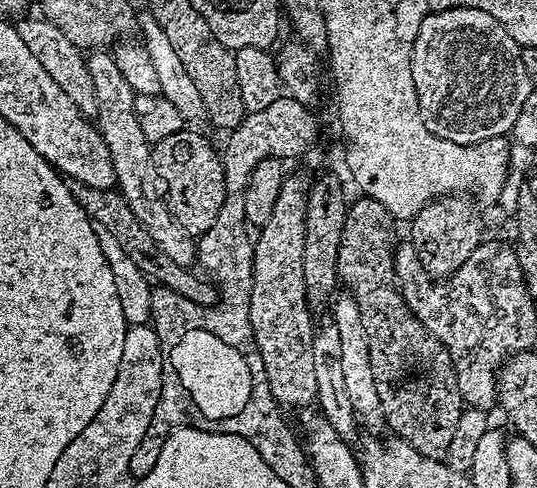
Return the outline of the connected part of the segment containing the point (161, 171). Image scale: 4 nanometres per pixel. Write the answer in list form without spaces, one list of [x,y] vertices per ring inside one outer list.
[[[182,129],[152,144],[153,172],[163,192],[171,217],[188,235],[200,237],[211,229],[225,199],[224,165],[218,148],[213,148],[197,131]]]

